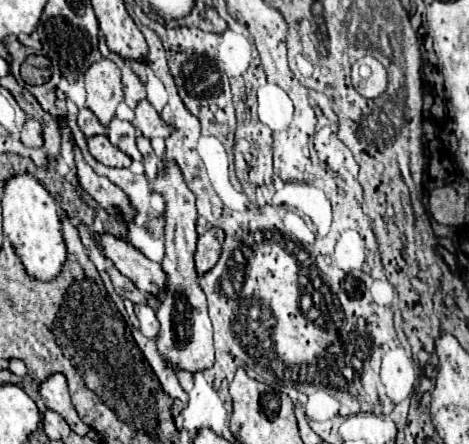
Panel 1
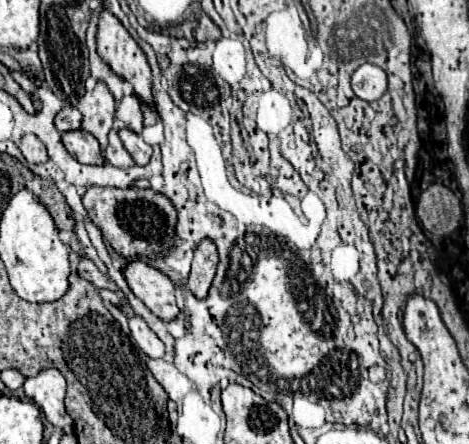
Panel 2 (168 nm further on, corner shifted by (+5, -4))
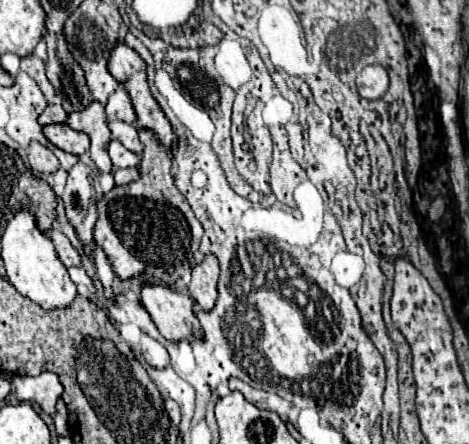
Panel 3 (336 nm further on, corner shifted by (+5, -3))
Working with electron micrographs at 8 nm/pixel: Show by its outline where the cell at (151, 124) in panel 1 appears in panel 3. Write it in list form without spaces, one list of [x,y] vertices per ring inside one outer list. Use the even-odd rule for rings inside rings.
[[[119,87],[115,93],[109,95],[105,103],[105,113],[107,119],[121,119],[125,123],[135,123],[135,109],[131,105],[129,93],[123,87]]]

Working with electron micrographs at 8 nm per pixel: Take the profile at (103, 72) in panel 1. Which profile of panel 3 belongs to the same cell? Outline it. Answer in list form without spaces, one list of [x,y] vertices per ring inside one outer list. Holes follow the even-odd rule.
[[[93,101],[87,107],[87,111],[79,111],[79,115],[69,113],[67,115],[67,125],[89,137],[89,141],[91,141],[89,155],[91,155],[95,167],[101,173],[111,173],[113,163],[109,159],[109,153],[107,153],[107,147],[109,147],[109,141],[111,141],[111,131],[107,127],[103,105]]]

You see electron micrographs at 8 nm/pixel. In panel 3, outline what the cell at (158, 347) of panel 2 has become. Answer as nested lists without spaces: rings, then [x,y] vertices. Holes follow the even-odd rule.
[[[143,335],[141,345],[143,345],[143,359],[147,361],[149,367],[165,369],[169,365],[169,353],[167,353],[167,349],[161,343],[157,343],[149,335]]]

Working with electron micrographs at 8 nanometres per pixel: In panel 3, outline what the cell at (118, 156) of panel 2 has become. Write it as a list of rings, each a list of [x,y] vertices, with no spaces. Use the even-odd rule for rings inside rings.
[[[111,141],[109,155],[115,167],[139,167],[139,157],[133,151],[127,151],[119,141]]]

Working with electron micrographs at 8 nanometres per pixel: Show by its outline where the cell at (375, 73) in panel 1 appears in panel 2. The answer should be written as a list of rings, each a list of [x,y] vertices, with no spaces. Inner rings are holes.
[[[361,64],[351,76],[351,88],[361,100],[373,102],[373,100],[379,100],[385,94],[387,76],[375,64]]]

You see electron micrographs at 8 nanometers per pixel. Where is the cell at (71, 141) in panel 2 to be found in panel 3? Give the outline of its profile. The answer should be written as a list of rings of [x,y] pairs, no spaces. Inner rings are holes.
[[[53,123],[53,125],[45,125],[43,127],[43,135],[59,149],[67,151],[67,153],[73,153],[77,157],[85,155],[87,153],[87,147],[89,147],[89,139],[87,135],[79,133],[79,131],[73,131],[71,127],[67,127],[65,123]]]

